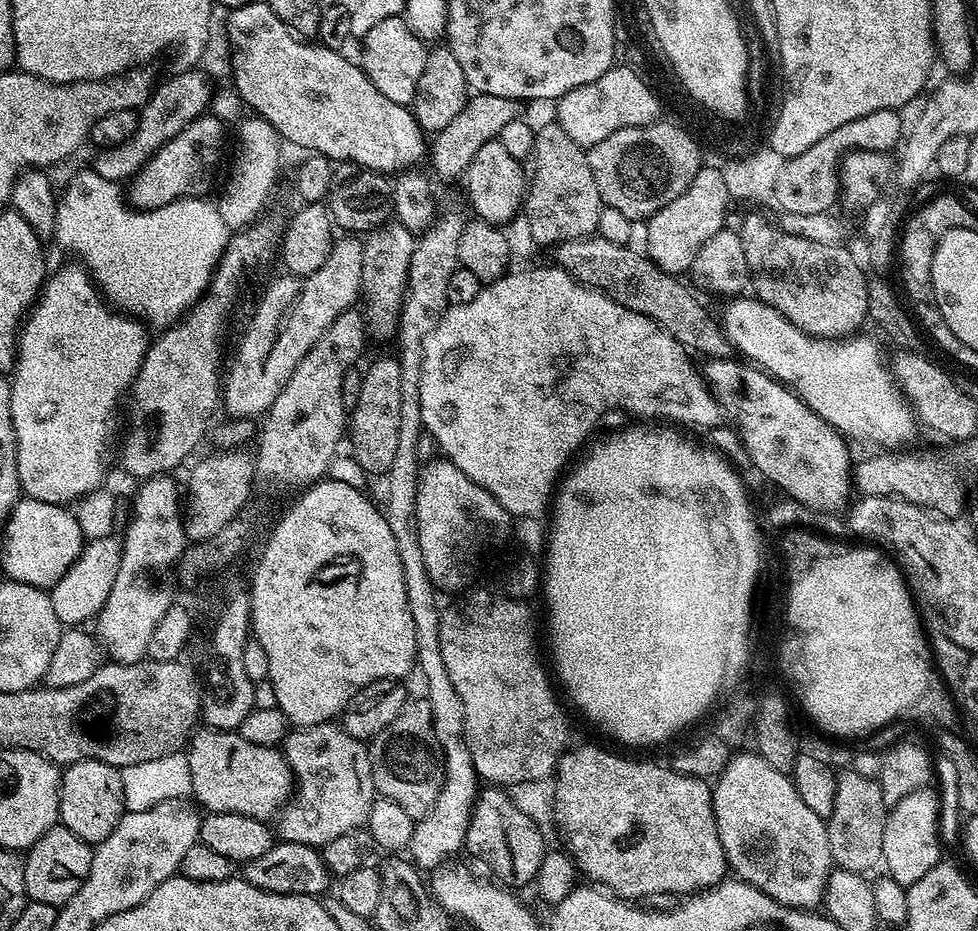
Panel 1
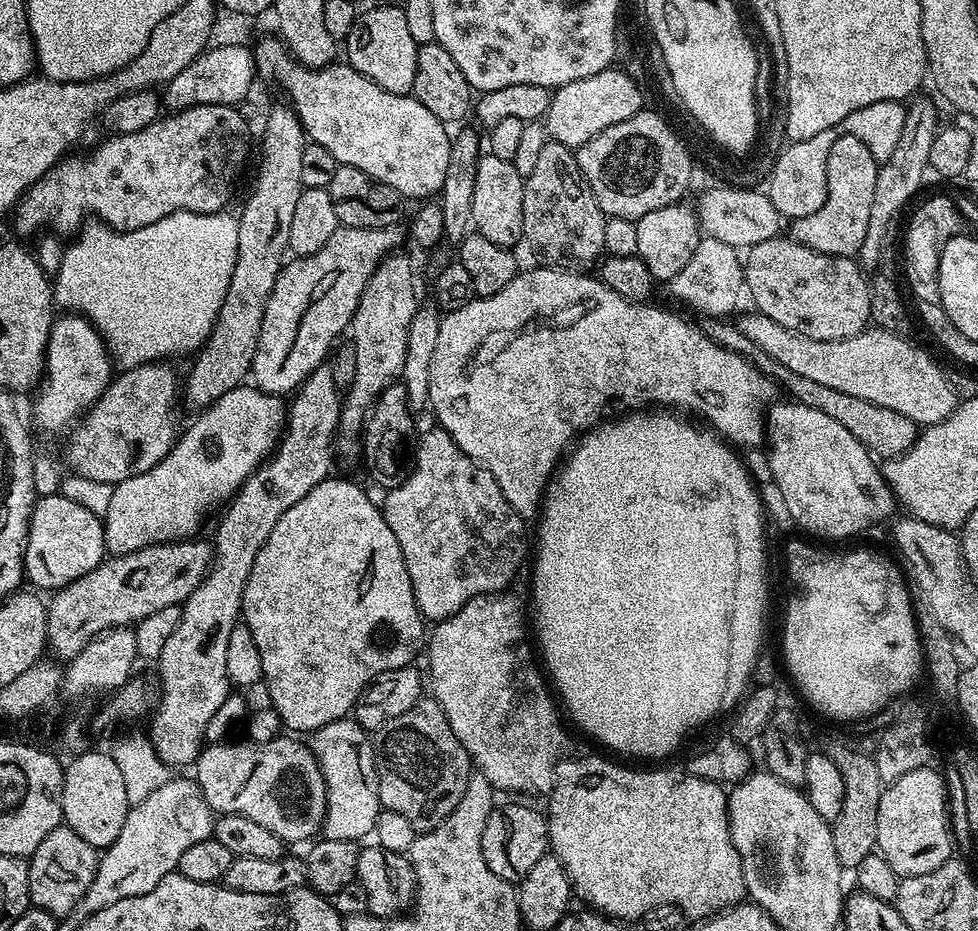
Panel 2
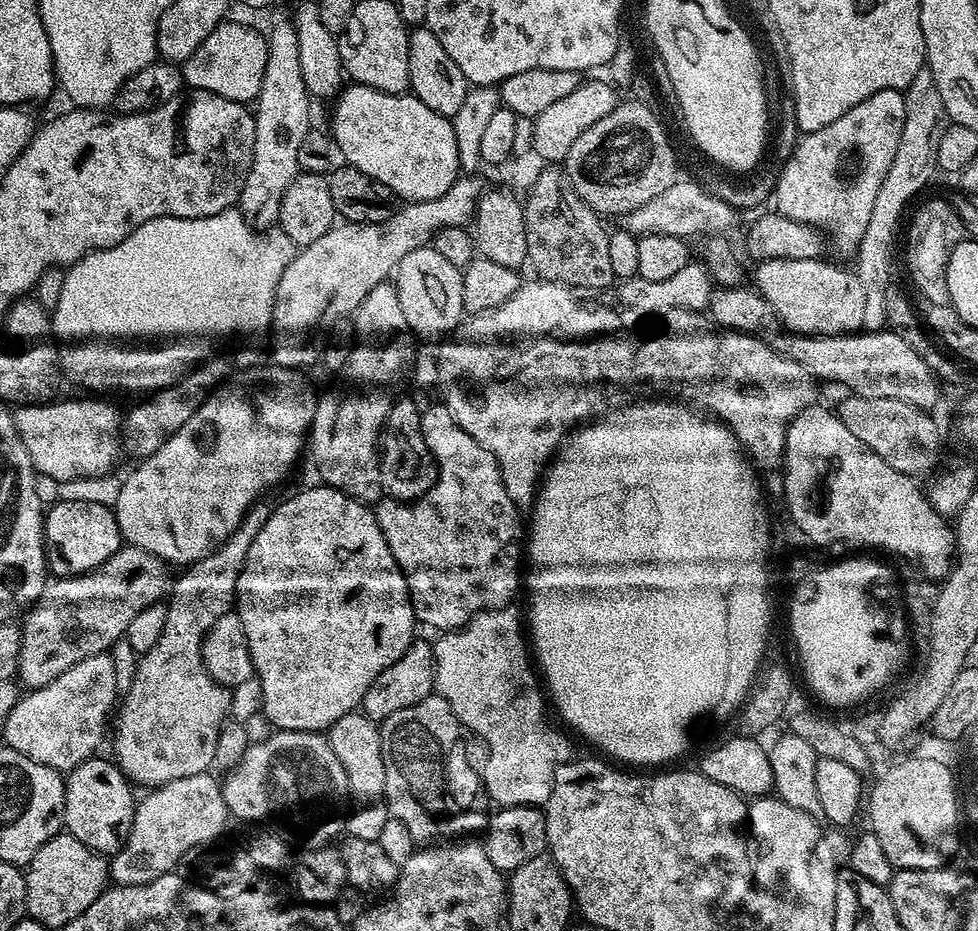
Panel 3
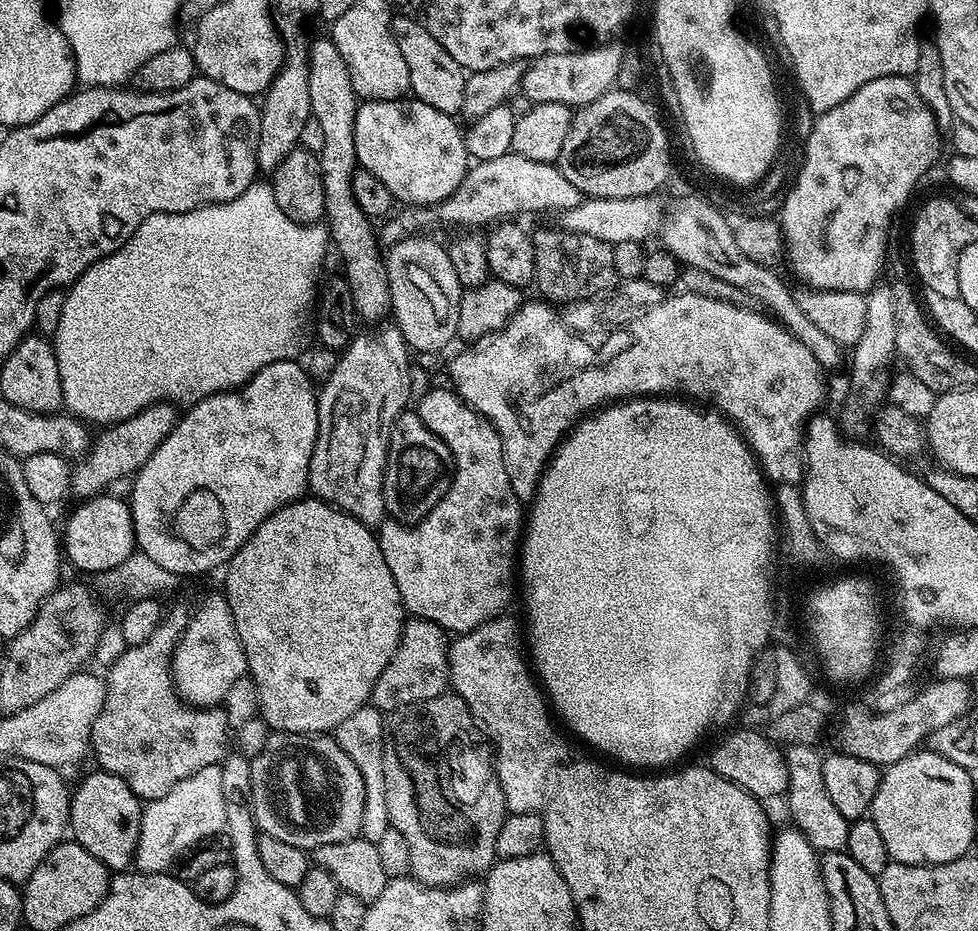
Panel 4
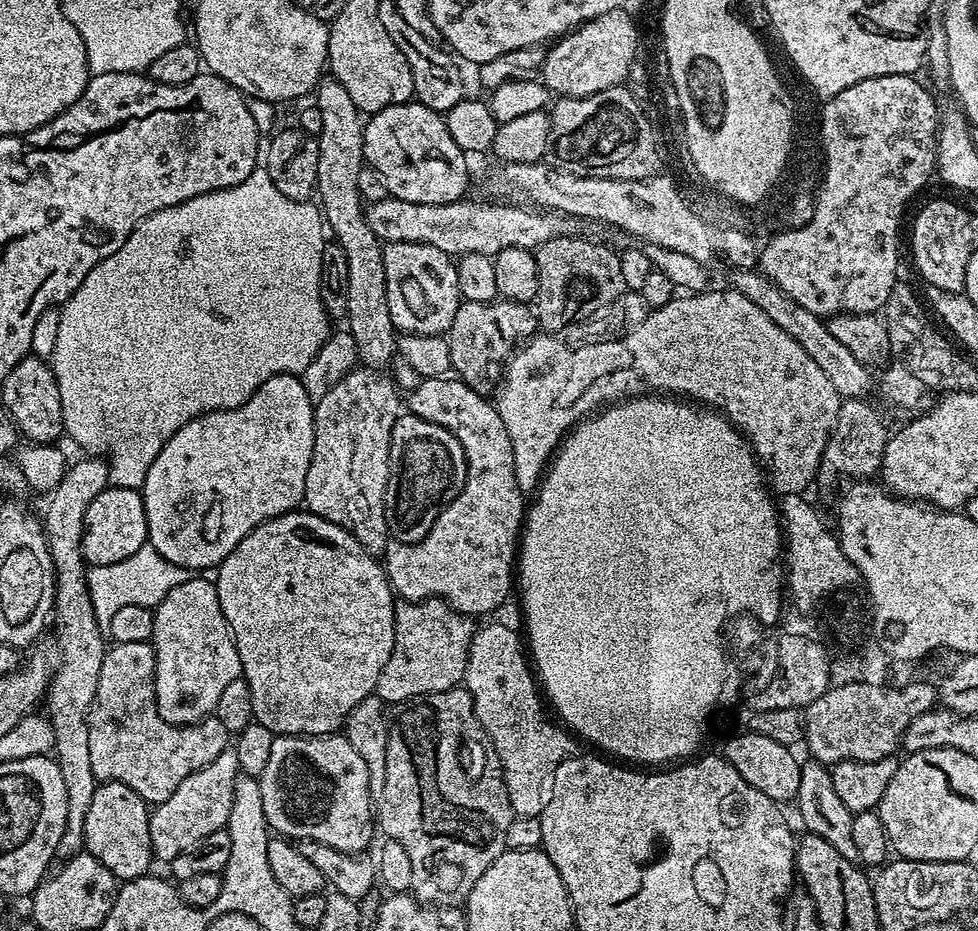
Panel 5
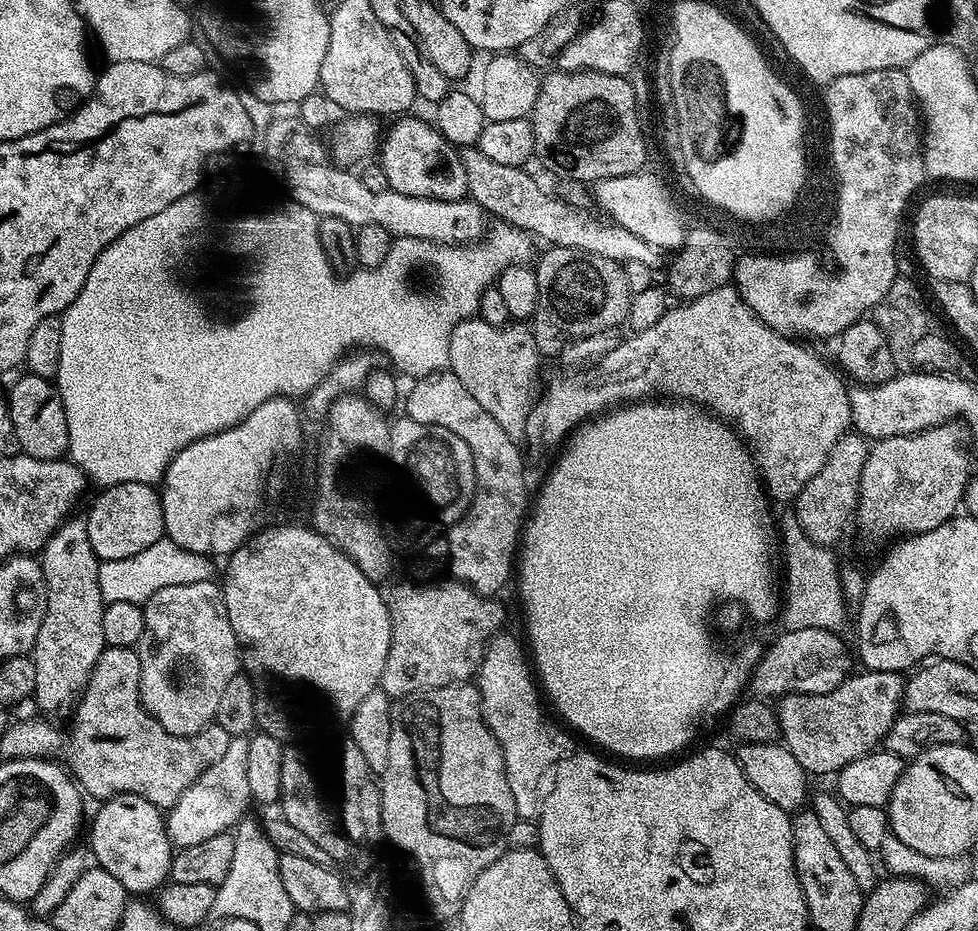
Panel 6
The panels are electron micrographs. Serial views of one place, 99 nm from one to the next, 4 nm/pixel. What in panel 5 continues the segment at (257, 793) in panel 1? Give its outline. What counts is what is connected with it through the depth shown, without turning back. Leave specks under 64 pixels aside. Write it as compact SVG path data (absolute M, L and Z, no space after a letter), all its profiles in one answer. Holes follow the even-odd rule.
M342 734L331 736L277 736L273 735L270 746L270 759L266 762L266 770L258 777L260 789L262 790L262 807L266 809L266 822L269 829L277 837L287 838L293 842L302 840L313 840L322 842L326 846L334 846L334 850L342 850L353 854L360 854L365 851L364 847L372 840L372 828L374 832L374 797L370 790L370 774L366 770L366 762L358 755L358 750L350 746L350 742Z

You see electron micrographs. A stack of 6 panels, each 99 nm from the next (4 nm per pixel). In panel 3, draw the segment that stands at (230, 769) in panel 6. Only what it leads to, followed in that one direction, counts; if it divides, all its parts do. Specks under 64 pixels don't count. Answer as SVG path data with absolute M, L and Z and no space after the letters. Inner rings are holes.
M207 771L190 774L190 778L174 778L174 782L166 782L160 788L153 788L144 794L148 796L139 797L130 834L119 852L110 860L110 880L113 885L154 882L154 878L169 875L175 869L178 858L186 854L186 850L223 837L224 827L227 826L228 820L230 821L230 813L224 801L221 781L215 780L212 775L211 771Z

